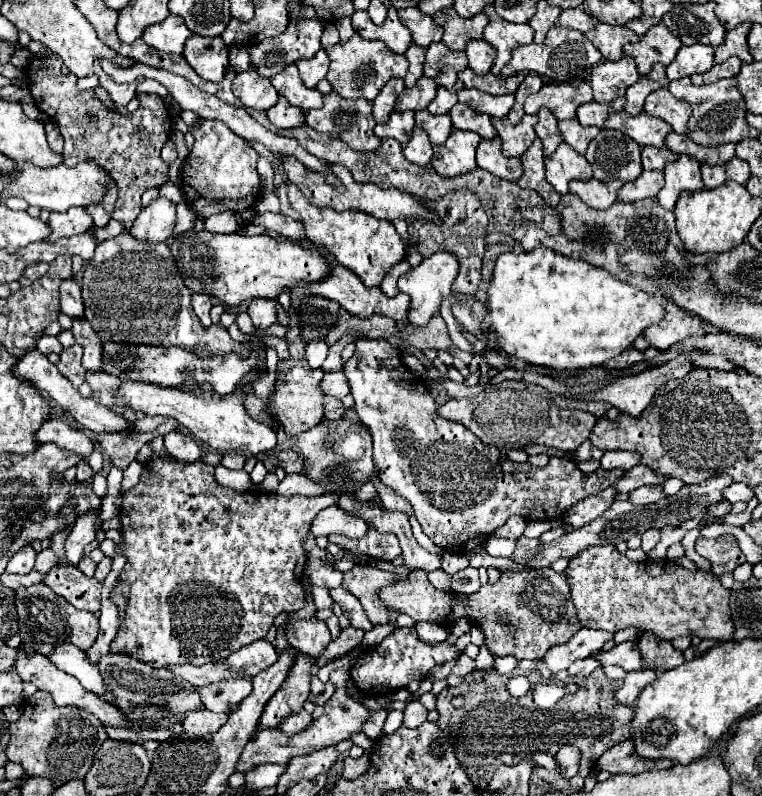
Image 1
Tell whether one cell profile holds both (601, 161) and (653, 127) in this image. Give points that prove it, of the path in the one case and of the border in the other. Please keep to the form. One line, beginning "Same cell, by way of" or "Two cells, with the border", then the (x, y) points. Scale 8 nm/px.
Two cells, with the border (603, 128), (608, 130), (619, 130), (621, 133), (624, 133), (626, 134), (626, 136), (632, 138), (634, 142), (637, 142), (642, 147)

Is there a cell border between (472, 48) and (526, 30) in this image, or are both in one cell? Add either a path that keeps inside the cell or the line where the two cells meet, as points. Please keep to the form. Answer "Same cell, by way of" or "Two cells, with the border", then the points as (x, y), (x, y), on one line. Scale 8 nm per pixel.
Two cells, with the border (482, 39), (488, 42), (488, 44), (491, 44), (496, 49), (496, 57), (494, 58), (494, 63), (492, 64), (491, 71)

